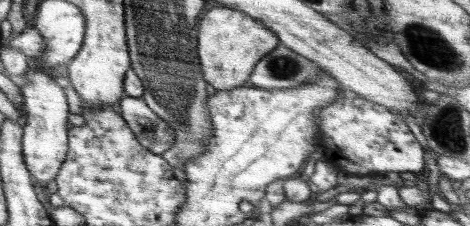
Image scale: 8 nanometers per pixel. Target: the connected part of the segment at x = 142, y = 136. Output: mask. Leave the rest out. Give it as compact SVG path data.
M125 95L117 103L117 110L133 131L137 142L150 153L161 155L176 143L171 126L151 111L142 98Z

